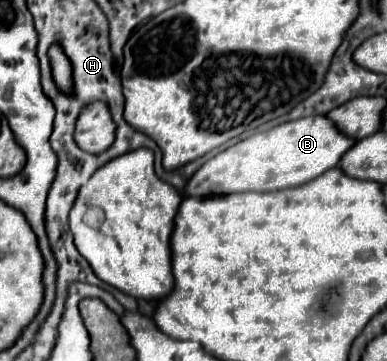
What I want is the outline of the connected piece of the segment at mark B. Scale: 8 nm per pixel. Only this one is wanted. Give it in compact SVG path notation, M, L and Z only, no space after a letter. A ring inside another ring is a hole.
M324 115L304 117L282 123L274 129L256 133L206 161L184 187L186 197L212 197L242 191L282 191L300 183L308 183L328 169L336 167L340 157L354 145L354 139L338 135Z

